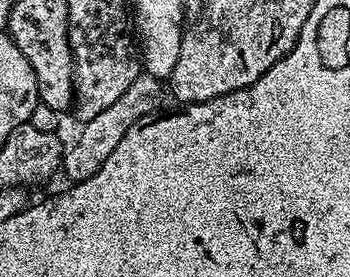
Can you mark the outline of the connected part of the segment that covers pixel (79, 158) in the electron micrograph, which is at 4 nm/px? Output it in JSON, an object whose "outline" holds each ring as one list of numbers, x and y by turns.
{"outline":[[144,71,137,79,133,79,133,83,129,83,129,87,121,94,121,99,114,101,110,107,105,107,101,115,82,122,80,129,83,130,80,131,79,138,72,145,68,144,63,154,61,169,64,174,67,172,68,182,84,181,89,179,89,175,97,175,97,171,101,171,101,163,105,163,105,159,113,155,117,143,121,143,125,131,129,131,129,127,133,127,133,123,142,117,151,117,156,112,154,109,162,103,163,93,165,97,164,82]]}

